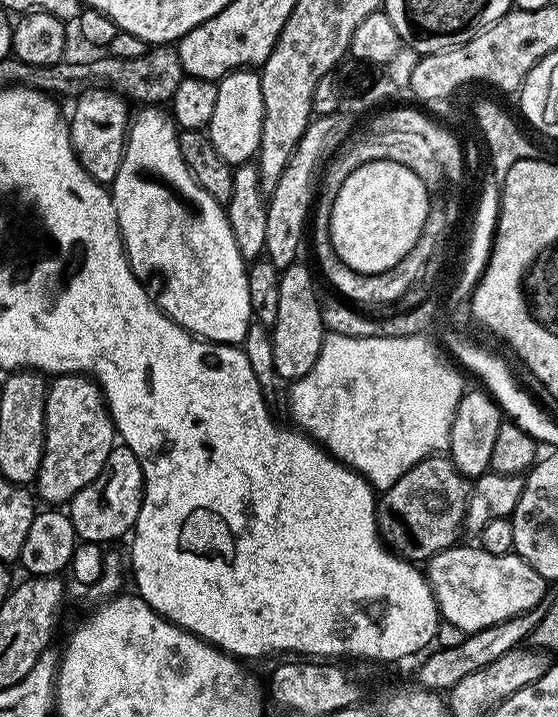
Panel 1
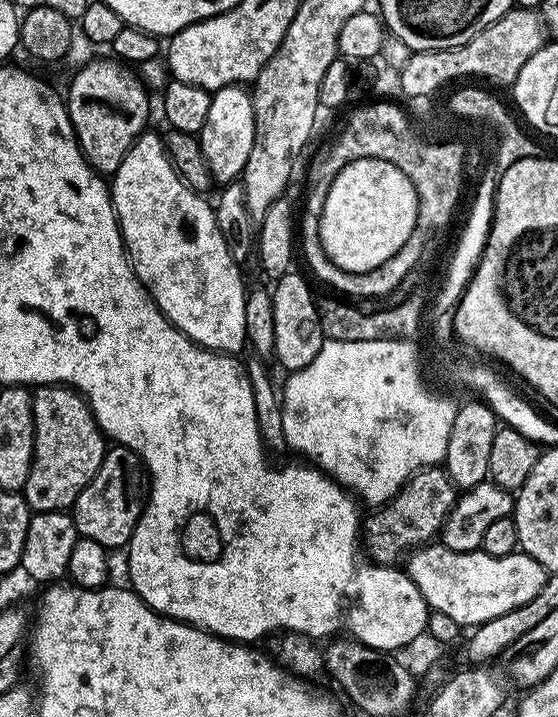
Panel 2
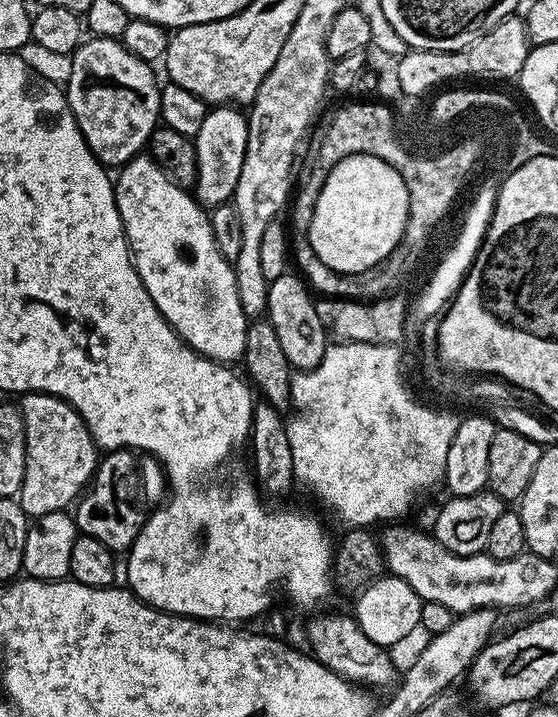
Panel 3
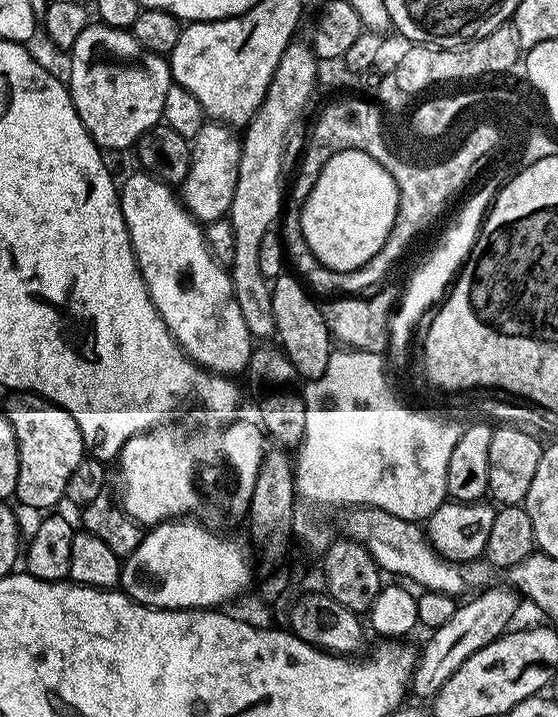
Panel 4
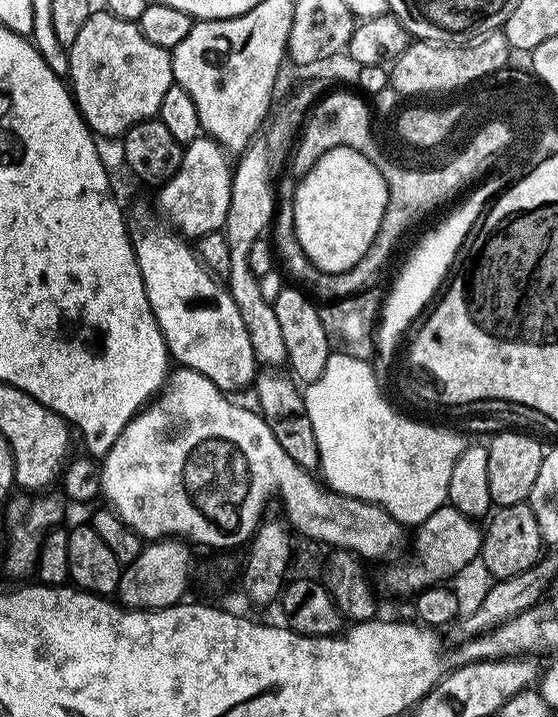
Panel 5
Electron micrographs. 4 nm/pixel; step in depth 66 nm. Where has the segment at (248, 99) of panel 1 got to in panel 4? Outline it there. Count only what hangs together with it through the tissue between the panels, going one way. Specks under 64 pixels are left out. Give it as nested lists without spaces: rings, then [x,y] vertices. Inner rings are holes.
[[[205,122],[195,140],[191,141],[192,161],[182,185],[182,203],[201,225],[225,219],[228,215],[234,186],[238,186],[240,141],[241,137],[233,129],[219,122]]]

